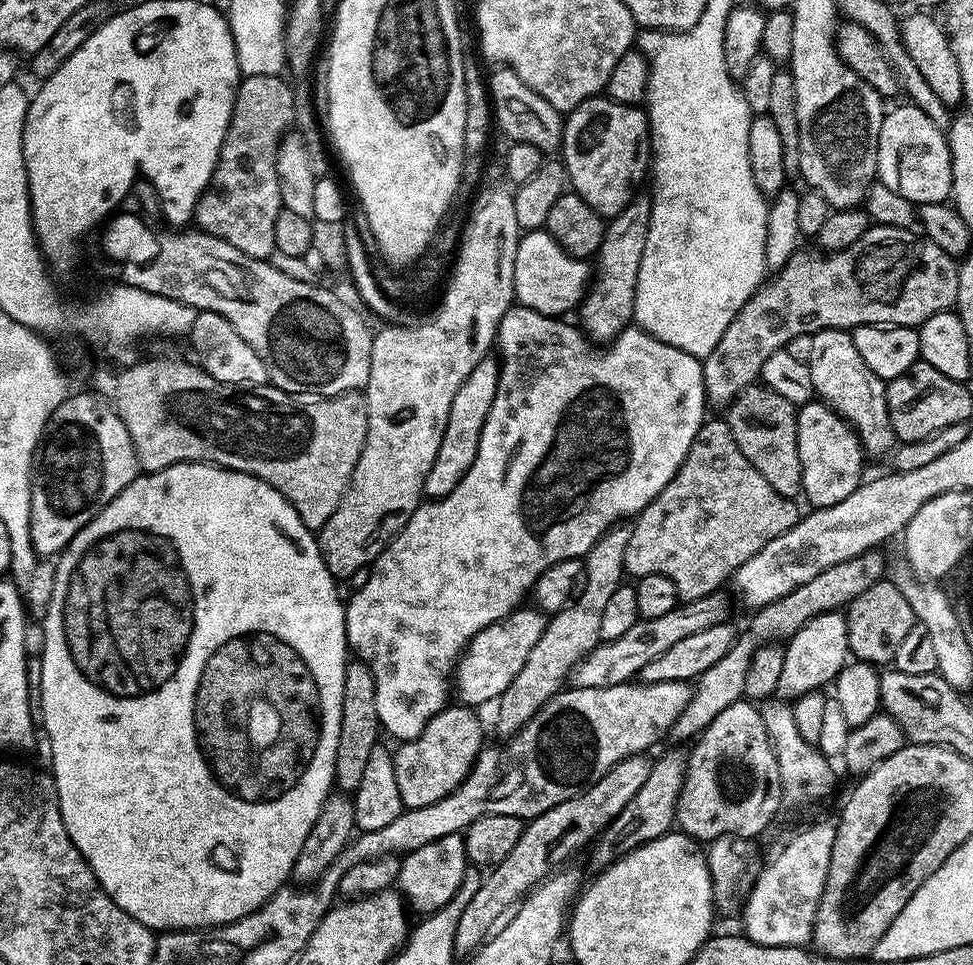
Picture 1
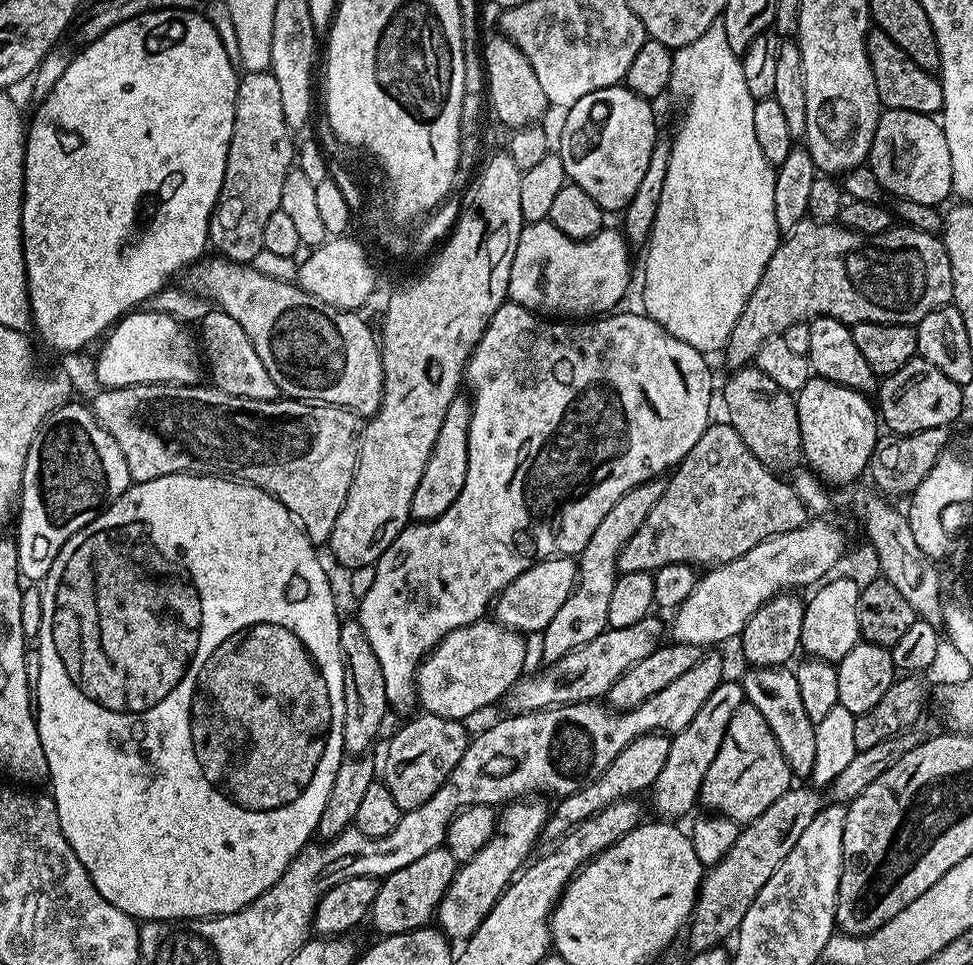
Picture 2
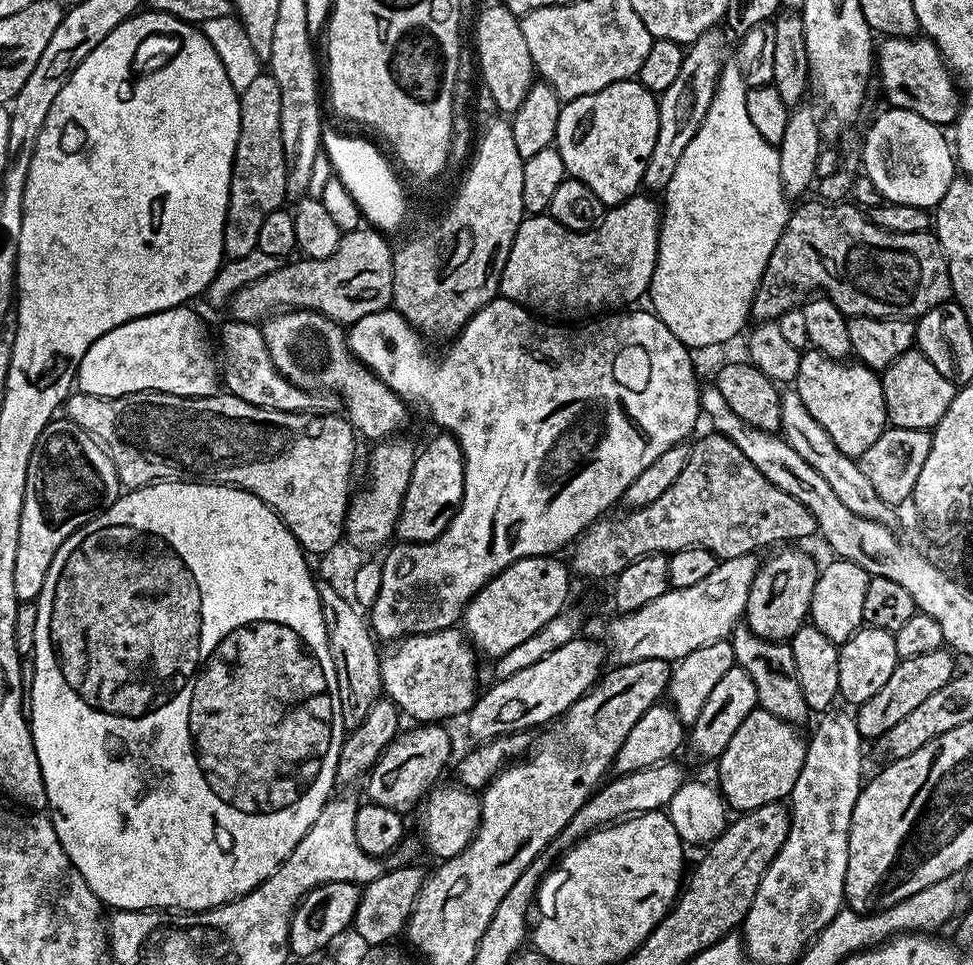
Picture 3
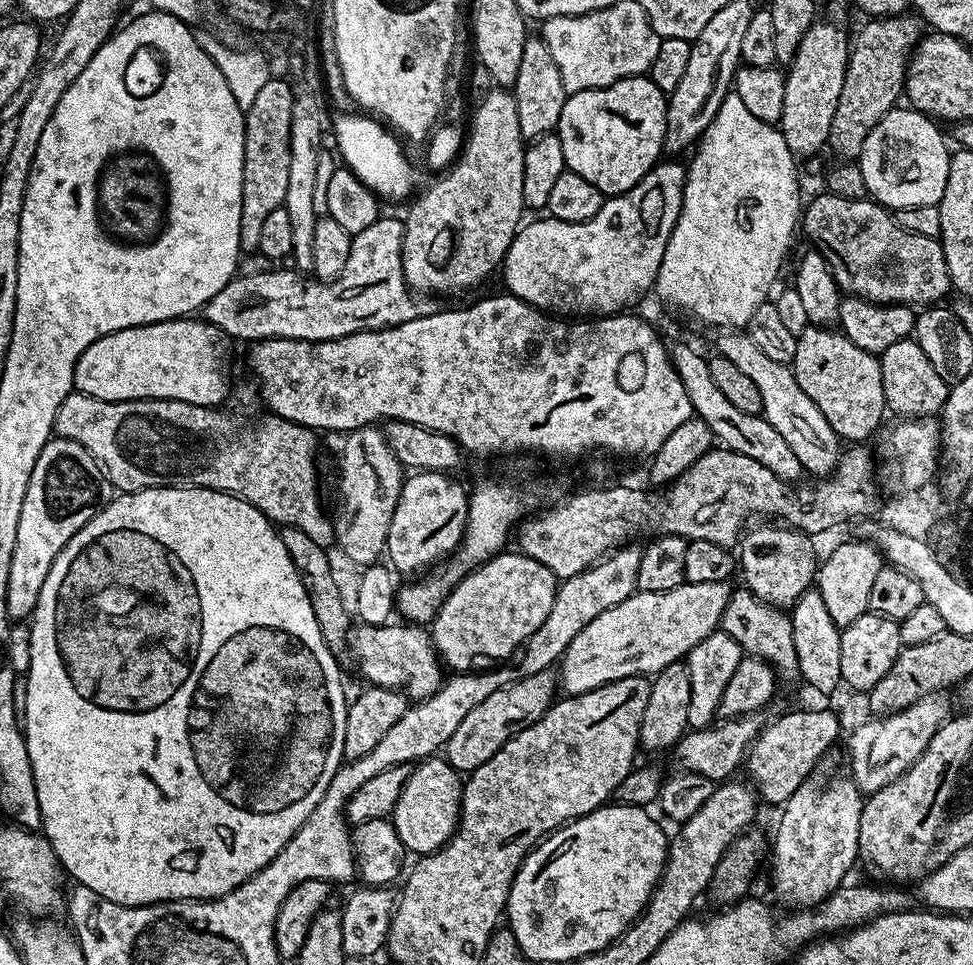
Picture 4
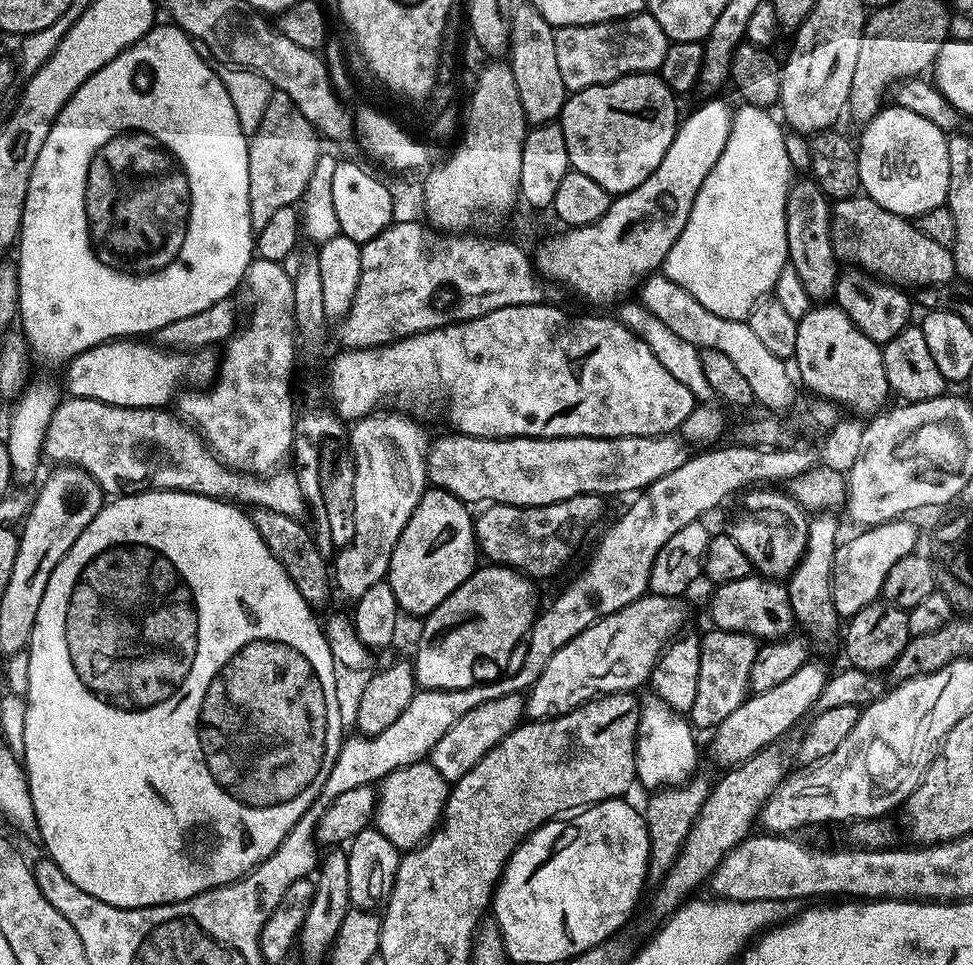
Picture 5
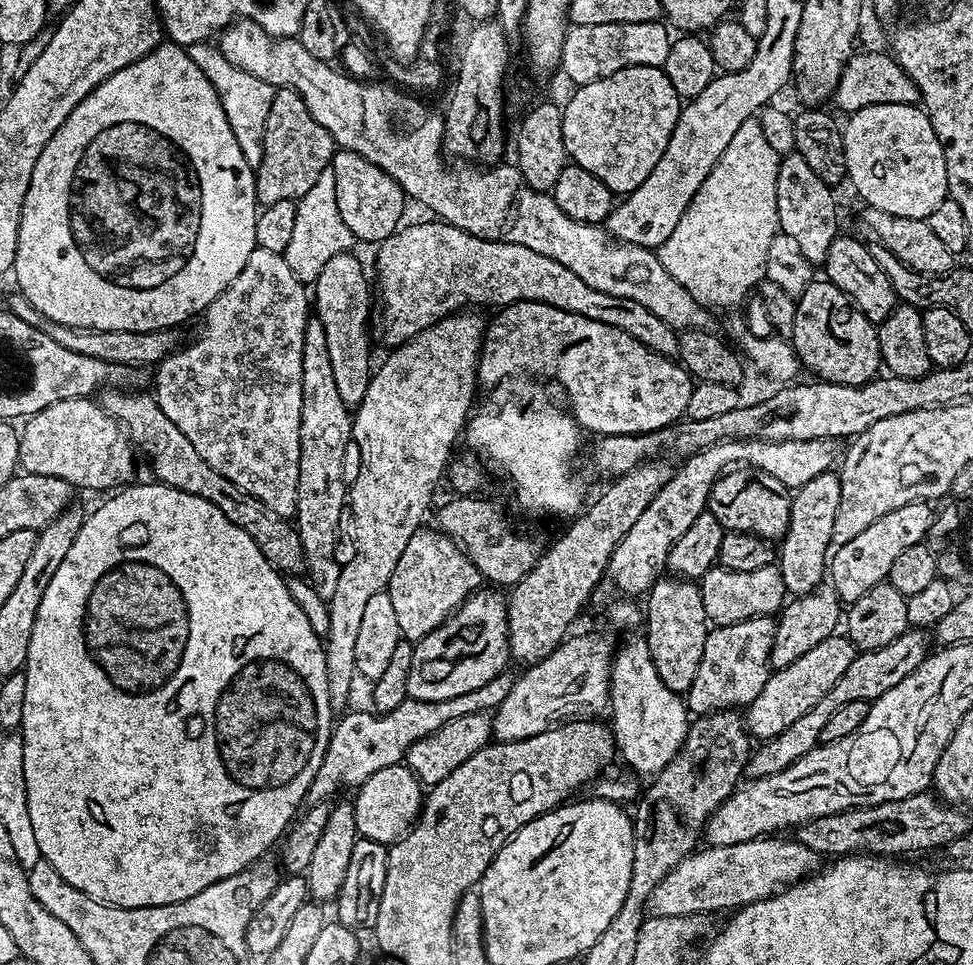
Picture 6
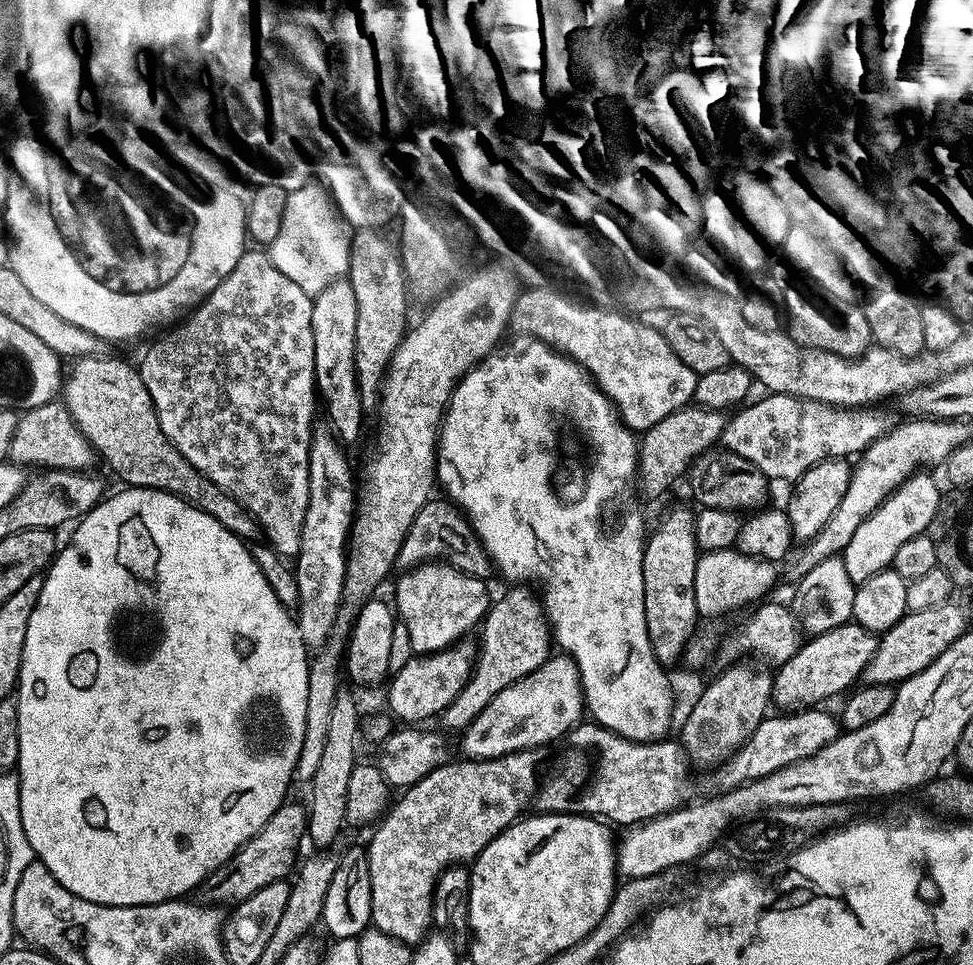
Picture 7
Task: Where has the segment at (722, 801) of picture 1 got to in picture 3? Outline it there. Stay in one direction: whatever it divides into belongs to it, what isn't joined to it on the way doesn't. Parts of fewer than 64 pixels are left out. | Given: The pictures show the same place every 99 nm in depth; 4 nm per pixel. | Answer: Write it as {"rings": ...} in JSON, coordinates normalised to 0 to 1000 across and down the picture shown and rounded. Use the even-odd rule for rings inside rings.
{"rings":[[[777,733],[767,744],[763,744],[763,752],[750,765],[750,773],[738,784],[740,792],[740,808],[738,816],[740,824],[744,826],[747,836],[764,844],[775,839],[779,835],[787,835],[805,830],[813,826],[816,810],[820,810],[820,802],[824,802],[824,790],[828,790],[830,773],[827,764],[822,764],[823,755],[817,750],[809,750],[804,744],[795,744],[795,740],[786,734]]]}

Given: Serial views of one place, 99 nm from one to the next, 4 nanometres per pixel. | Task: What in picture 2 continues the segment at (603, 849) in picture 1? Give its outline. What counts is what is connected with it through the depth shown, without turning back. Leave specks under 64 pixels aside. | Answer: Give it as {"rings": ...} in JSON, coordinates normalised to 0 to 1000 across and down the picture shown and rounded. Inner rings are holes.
{"rings":[[[751,703],[745,704],[721,727],[721,736],[713,740],[713,745],[706,750],[705,756],[694,760],[689,766],[689,781],[680,794],[680,802],[671,810],[668,818],[670,837],[679,841],[679,847],[695,848],[703,846],[711,836],[716,836],[719,827],[719,816],[726,806],[726,798],[730,798],[730,790],[734,790],[734,781],[738,781],[738,773],[742,773],[742,765],[746,765],[746,752],[750,752],[750,744],[761,730],[766,728],[765,710]]]}

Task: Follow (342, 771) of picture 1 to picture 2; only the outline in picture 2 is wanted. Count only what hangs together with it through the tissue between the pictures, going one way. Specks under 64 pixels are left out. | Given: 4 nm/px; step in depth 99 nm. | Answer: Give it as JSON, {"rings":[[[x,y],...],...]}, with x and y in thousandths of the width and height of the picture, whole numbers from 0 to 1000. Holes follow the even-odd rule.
{"rings":[[[355,641],[349,649],[349,677],[354,680],[354,735],[351,736],[351,769],[354,778],[359,784],[375,782],[378,774],[386,767],[391,759],[391,749],[395,741],[401,738],[401,731],[397,723],[397,706],[393,703],[393,690],[388,690],[388,682],[372,653],[369,641]]]}

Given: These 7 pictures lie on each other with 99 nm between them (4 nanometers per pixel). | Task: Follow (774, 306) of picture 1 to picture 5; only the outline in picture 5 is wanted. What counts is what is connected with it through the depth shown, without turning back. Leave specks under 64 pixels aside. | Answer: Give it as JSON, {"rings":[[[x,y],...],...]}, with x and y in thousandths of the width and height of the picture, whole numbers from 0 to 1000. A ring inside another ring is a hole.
{"rings":[[[879,201],[855,211],[853,247],[860,270],[887,278],[930,301],[971,294],[984,289],[978,258],[964,255],[960,247],[952,247],[936,227],[919,222],[887,201]]]}

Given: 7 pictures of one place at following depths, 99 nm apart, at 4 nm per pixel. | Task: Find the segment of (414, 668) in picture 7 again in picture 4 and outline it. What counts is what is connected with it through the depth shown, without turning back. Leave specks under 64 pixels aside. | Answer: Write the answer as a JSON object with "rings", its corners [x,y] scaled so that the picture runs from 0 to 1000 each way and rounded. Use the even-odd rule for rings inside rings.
{"rings":[[[519,570],[506,576],[498,584],[492,584],[486,593],[475,598],[469,609],[458,620],[458,624],[450,632],[443,645],[442,656],[444,667],[452,684],[466,697],[486,695],[496,684],[518,686],[526,675],[529,677],[561,645],[561,636],[565,636],[565,628],[569,628],[573,602],[557,582],[549,582],[549,578],[539,575],[533,570]]]}

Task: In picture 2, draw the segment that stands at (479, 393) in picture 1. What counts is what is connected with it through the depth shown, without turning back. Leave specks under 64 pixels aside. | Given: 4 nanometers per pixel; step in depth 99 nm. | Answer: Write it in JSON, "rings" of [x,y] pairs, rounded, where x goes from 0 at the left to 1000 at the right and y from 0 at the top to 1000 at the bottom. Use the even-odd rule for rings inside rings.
{"rings":[[[470,408],[467,417],[462,417],[462,425],[458,425],[458,433],[454,433],[454,446],[450,446],[450,454],[446,458],[442,479],[438,479],[438,487],[434,487],[434,499],[430,499],[430,508],[425,508],[425,520],[421,520],[424,540],[445,539],[458,533],[458,528],[467,524],[471,512],[475,512],[481,486],[484,432],[484,413],[480,409]]]}

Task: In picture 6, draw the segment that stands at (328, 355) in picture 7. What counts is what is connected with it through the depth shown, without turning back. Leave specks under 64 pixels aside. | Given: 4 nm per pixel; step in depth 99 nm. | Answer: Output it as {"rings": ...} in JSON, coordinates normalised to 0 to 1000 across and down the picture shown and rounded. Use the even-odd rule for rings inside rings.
{"rings":[[[361,260],[343,263],[343,267],[339,267],[339,272],[335,272],[335,276],[331,276],[331,280],[323,292],[323,327],[324,331],[331,334],[331,342],[335,344],[335,363],[339,367],[339,380],[343,388],[343,397],[347,400],[347,408],[351,411],[351,417],[356,417],[359,421],[365,421],[372,417],[380,393],[378,348],[380,349],[380,320],[384,315],[384,307],[380,302],[379,283],[378,286],[374,283],[369,267],[362,264]]]}

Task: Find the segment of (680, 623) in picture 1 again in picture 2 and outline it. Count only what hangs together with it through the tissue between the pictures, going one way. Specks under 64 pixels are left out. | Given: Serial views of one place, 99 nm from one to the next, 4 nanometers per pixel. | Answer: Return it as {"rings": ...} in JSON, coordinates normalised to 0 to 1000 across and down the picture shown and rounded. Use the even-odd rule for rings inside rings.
{"rings":[[[668,636],[660,640],[660,645],[652,645],[652,649],[642,651],[624,651],[610,665],[602,665],[602,669],[594,669],[594,674],[586,674],[578,682],[560,687],[559,693],[552,701],[539,698],[516,724],[517,732],[526,740],[552,738],[558,734],[569,734],[572,730],[593,730],[594,727],[616,726],[624,722],[627,711],[647,690],[660,686],[673,672],[678,670],[680,658],[684,655],[684,647]]]}

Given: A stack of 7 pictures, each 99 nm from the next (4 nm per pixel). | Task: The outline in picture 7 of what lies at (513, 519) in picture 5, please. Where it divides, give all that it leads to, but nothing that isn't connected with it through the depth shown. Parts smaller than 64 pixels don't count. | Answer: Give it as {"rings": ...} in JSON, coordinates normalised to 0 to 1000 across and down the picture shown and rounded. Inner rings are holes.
{"rings":[[[445,516],[434,524],[434,528],[430,528],[430,533],[425,533],[425,541],[421,541],[413,568],[409,570],[407,589],[418,591],[428,589],[431,584],[448,581],[467,587],[472,593],[478,593],[480,597],[495,602],[501,602],[502,596],[507,596],[508,593],[508,585],[485,548],[484,541],[476,530],[459,516]]]}

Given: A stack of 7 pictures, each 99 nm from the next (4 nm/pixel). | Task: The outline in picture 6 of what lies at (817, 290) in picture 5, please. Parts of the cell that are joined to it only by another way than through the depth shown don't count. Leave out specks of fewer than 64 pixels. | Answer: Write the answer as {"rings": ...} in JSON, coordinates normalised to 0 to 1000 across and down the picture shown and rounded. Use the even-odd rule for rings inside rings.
{"rings":[[[814,156],[803,165],[798,190],[798,217],[801,239],[812,242],[816,252],[824,259],[825,266],[836,276],[846,275],[853,255],[859,249],[859,199],[857,195],[841,184],[824,160]]]}

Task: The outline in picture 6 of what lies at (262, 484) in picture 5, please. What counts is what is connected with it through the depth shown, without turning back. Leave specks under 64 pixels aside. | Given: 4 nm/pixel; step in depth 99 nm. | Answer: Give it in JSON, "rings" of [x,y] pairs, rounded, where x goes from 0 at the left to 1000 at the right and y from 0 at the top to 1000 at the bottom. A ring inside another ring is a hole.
{"rings":[[[72,412],[55,417],[28,432],[24,439],[20,449],[21,485],[25,489],[64,495],[78,508],[100,506],[107,511],[122,507],[137,496],[138,461],[122,437],[98,413]]]}

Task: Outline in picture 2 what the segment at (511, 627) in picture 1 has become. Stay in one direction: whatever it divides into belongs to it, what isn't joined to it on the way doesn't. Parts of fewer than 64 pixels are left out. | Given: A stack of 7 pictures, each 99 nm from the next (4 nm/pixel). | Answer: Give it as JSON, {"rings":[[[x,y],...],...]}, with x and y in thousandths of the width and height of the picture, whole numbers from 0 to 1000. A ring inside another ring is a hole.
{"rings":[[[494,640],[465,653],[433,684],[428,698],[429,726],[435,732],[433,735],[441,741],[476,747],[499,732],[513,728],[540,697],[540,663],[535,656],[513,648],[504,640]]]}

